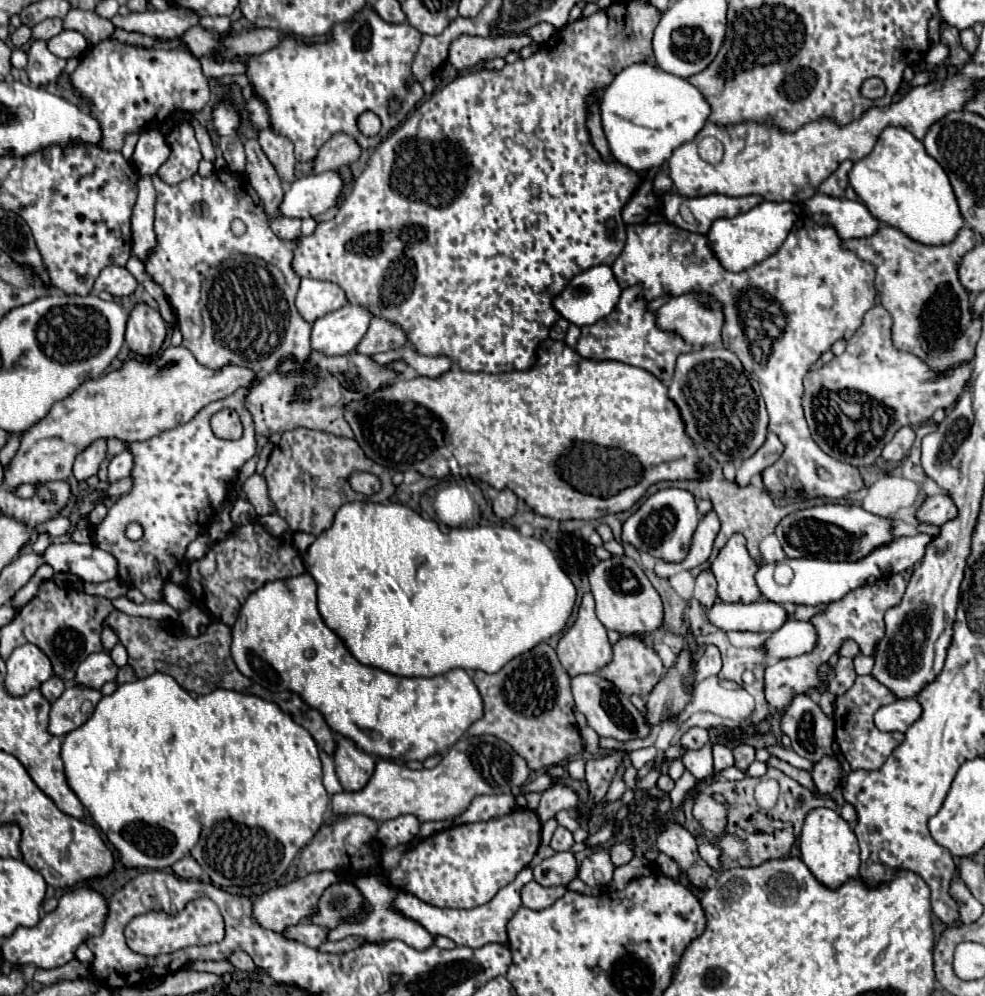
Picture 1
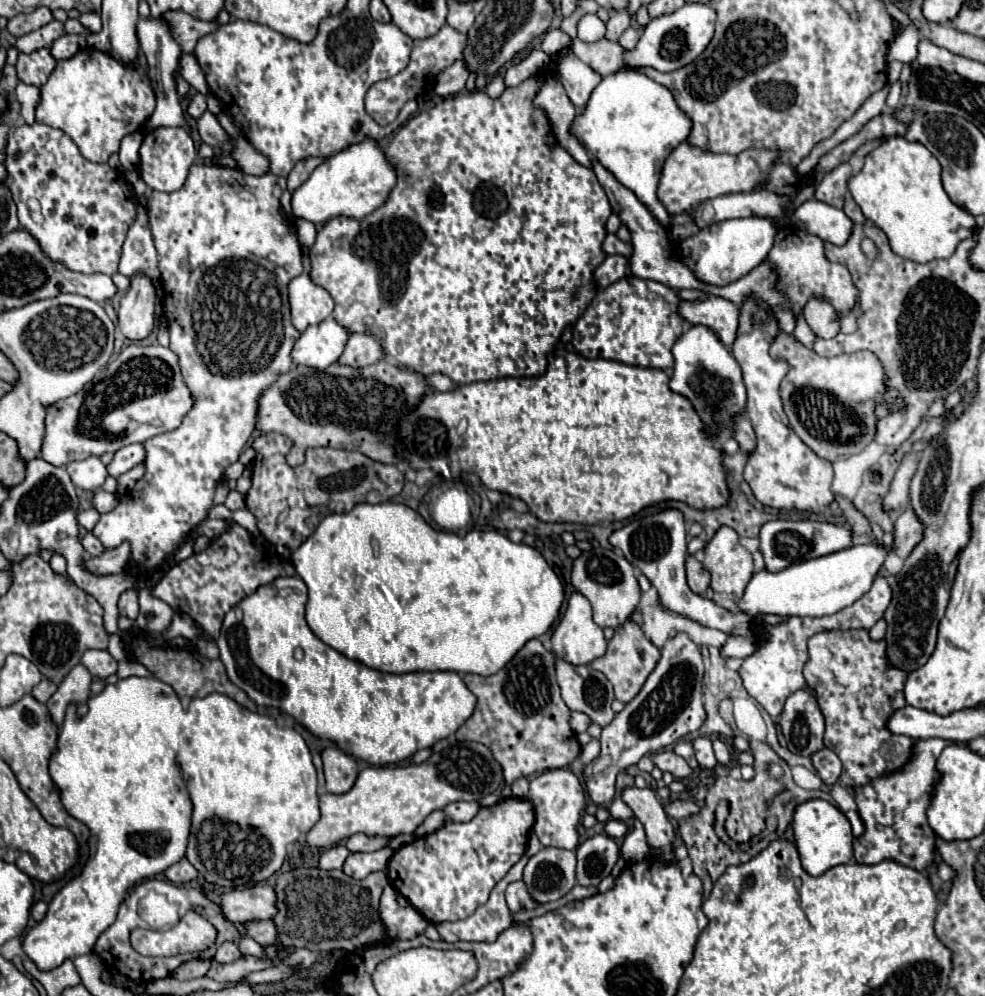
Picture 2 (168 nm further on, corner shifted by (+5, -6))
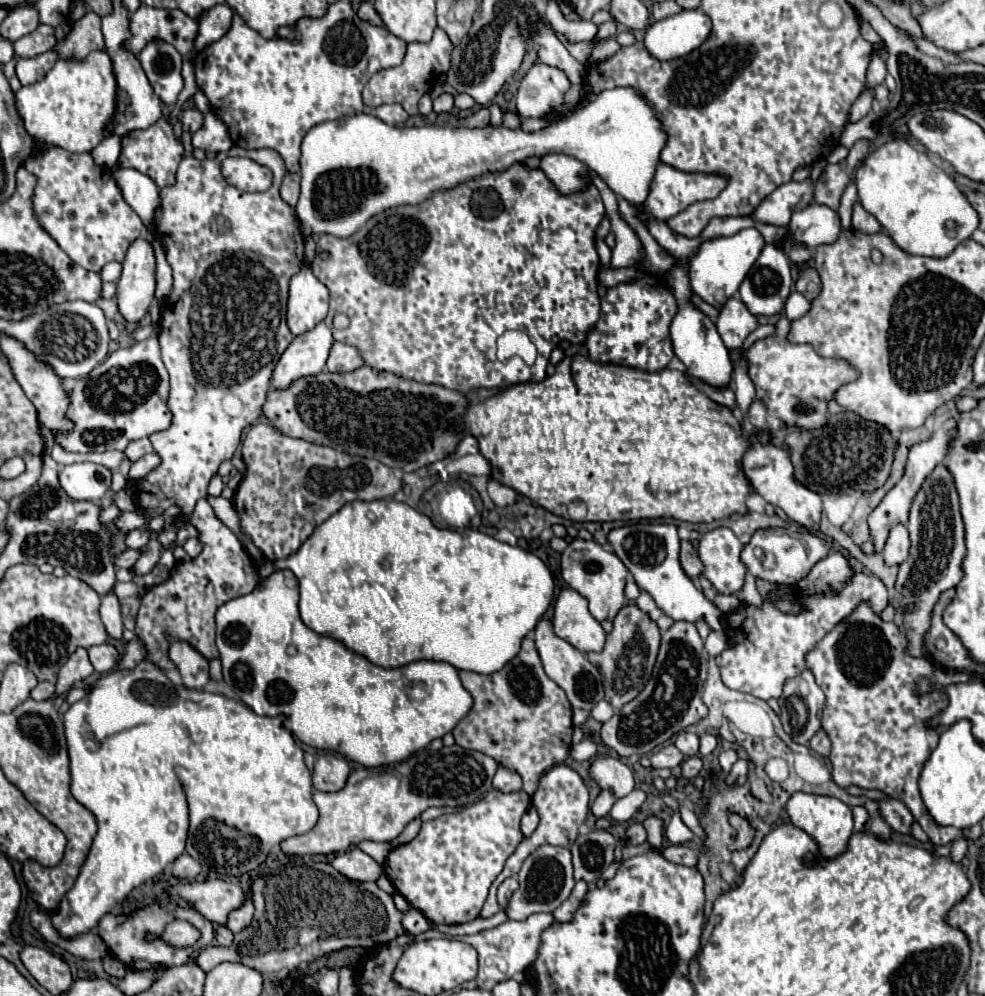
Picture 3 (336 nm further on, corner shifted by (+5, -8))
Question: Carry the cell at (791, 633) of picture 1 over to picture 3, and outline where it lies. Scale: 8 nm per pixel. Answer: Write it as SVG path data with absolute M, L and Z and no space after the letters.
M710 630L708 638L704 640L704 648L708 652L708 656L718 656L720 650L724 650L724 646L728 646L728 640L726 640L726 634L724 632L714 632Z

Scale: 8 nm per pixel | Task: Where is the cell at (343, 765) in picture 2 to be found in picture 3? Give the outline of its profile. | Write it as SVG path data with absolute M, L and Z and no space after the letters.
M320 754L314 770L312 770L312 782L316 790L322 792L336 792L344 788L350 774L348 762L338 754Z

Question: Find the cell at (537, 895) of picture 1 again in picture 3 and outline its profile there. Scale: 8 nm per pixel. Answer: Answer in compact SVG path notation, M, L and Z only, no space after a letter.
M506 878L500 886L498 886L498 904L506 906L508 898L512 896L512 892L518 888L518 880L516 878Z

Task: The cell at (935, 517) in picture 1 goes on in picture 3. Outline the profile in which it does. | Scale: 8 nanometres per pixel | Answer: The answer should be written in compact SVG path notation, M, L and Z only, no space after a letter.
M898 524L890 530L888 542L884 546L884 562L886 566L896 566L902 564L908 558L908 548L910 548L910 538L906 526Z

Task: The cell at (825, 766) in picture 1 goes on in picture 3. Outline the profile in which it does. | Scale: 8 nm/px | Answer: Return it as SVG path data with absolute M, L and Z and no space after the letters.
M822 728L814 734L814 738L808 742L808 746L814 752L818 752L820 756L828 756L830 754L830 738L828 738L828 734Z

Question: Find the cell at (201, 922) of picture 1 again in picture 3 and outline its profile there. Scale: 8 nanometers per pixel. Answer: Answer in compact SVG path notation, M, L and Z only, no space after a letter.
M174 920L166 926L164 938L168 938L168 942L172 942L172 946L192 946L200 938L200 932L190 922Z

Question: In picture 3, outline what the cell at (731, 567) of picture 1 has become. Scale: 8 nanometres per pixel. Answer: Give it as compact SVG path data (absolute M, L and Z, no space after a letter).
M714 528L706 534L702 534L702 538L700 538L698 556L704 564L704 576L712 582L712 586L720 594L734 594L744 584L746 570L744 570L744 564L740 562L740 550L742 550L742 542L736 538L736 534L730 528Z

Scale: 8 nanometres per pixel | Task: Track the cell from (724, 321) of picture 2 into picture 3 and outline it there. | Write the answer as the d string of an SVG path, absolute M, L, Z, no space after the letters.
M732 296L720 310L716 326L726 348L732 350L732 348L740 348L746 336L758 328L758 320L738 296Z

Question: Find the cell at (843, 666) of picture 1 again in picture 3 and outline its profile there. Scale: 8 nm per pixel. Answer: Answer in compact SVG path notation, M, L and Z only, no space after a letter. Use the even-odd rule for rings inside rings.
M852 572L850 580L840 592L824 592L824 594L800 598L802 604L800 614L780 612L770 602L772 590L788 590L788 586L772 584L764 580L758 580L756 586L762 596L762 606L742 604L738 610L726 614L724 618L728 648L720 654L720 674L722 674L722 682L728 688L752 694L762 700L780 698L784 680L800 674L806 668L808 650L814 650L814 646L824 638L824 634L828 634L828 630L832 630L836 622L846 618L862 600L870 602L876 614L880 614L888 604L886 586L878 578L862 572ZM730 620L742 620L742 622L740 626L730 626Z

